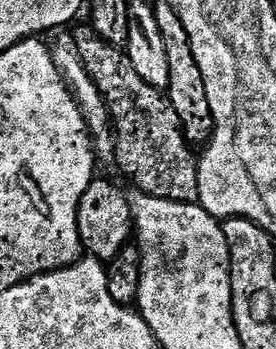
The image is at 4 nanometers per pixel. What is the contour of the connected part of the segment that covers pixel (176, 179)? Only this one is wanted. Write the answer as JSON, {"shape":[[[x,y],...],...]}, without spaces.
{"shape":[[[85,26],[81,33],[76,33],[77,50],[81,65],[95,82],[95,86],[109,105],[111,131],[115,137],[115,161],[121,172],[134,185],[136,191],[147,196],[163,198],[180,204],[196,204],[199,198],[199,178],[197,177],[197,161],[194,149],[185,141],[185,135],[179,122],[179,114],[175,114],[175,106],[171,106],[168,95],[162,89],[152,88],[139,74],[135,74],[135,66],[131,66],[128,55],[118,45],[108,44],[101,39],[92,27]]]}

